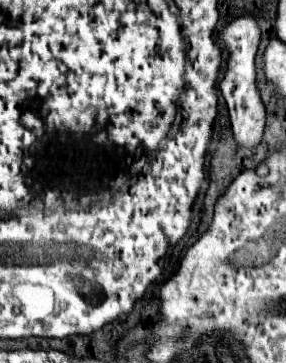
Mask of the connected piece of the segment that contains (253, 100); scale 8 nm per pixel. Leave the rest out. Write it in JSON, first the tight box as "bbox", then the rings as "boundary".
{"bbox":[219,16,265,148],"boundary":[[[243,16],[233,20],[223,34],[219,36],[221,46],[225,46],[225,50],[229,52],[229,62],[227,62],[227,72],[223,82],[219,84],[219,90],[227,102],[229,108],[229,116],[231,116],[231,126],[233,126],[233,136],[235,142],[239,144],[239,148],[257,148],[263,140],[263,130],[265,130],[265,104],[259,96],[257,90],[257,82],[255,82],[255,54],[257,54],[257,46],[259,46],[259,38],[261,38],[261,30],[259,24],[253,16]]]}

